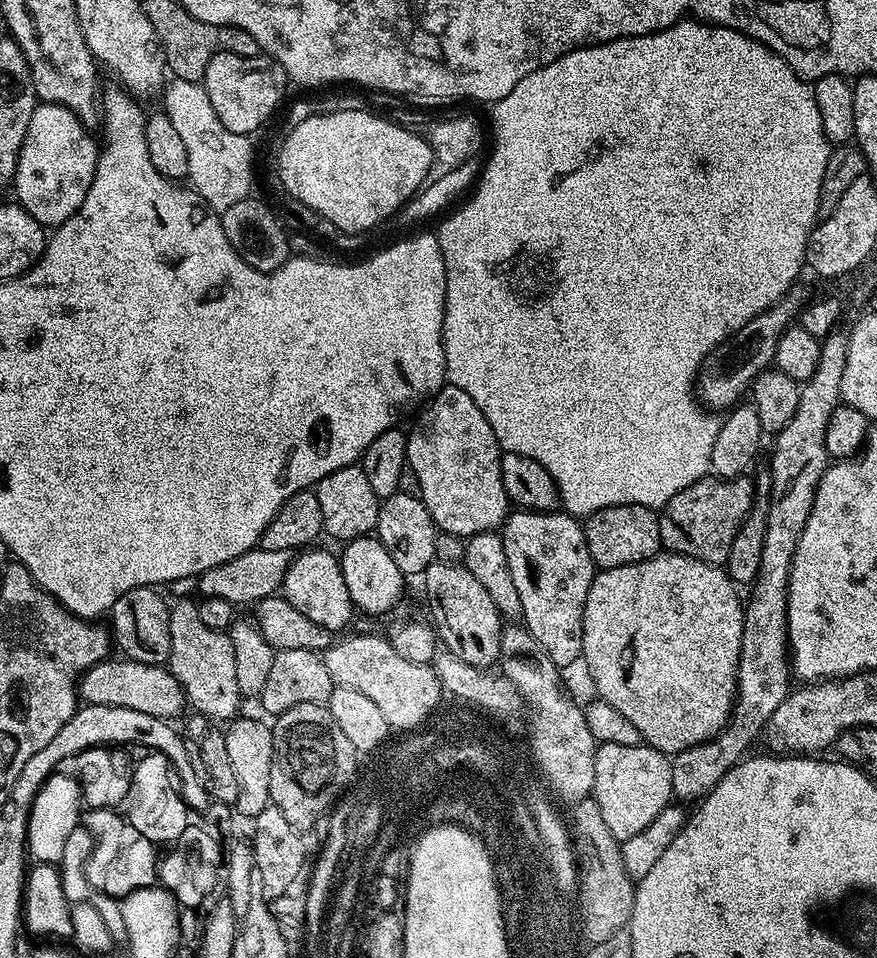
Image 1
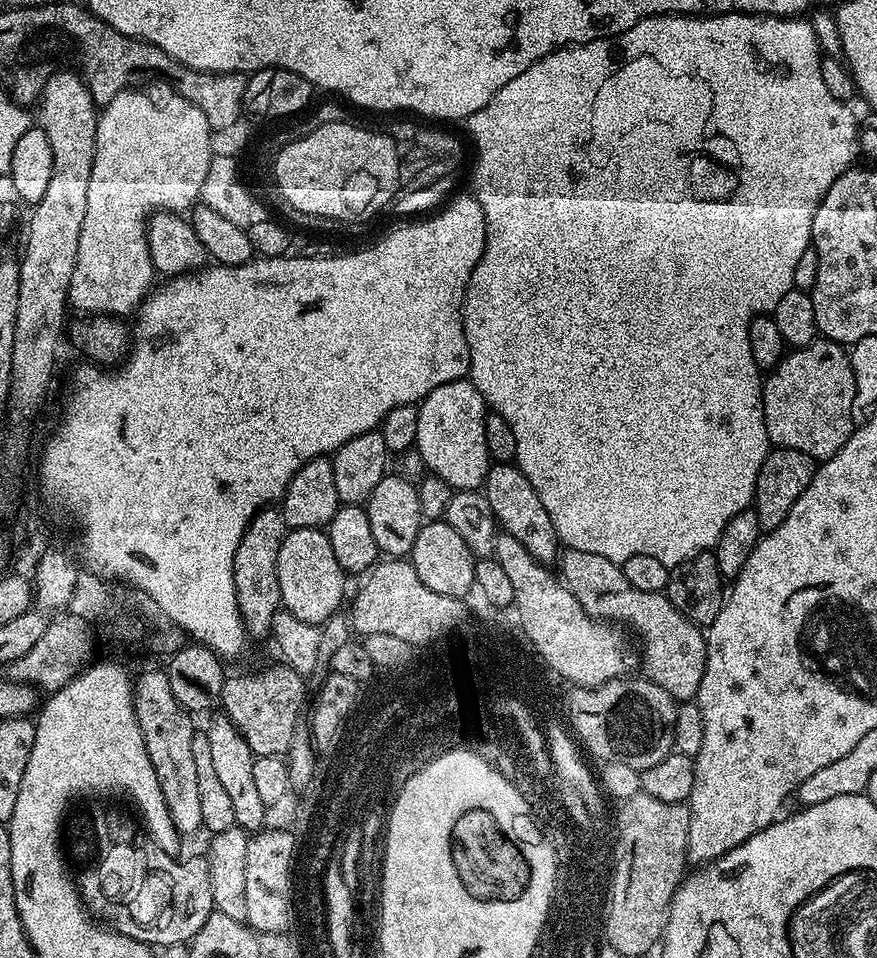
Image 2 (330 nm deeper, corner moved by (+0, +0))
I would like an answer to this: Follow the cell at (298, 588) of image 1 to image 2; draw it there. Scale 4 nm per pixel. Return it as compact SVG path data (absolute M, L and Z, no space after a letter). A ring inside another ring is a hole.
M293 528L284 537L282 550L278 550L278 590L283 611L294 614L294 618L302 618L302 622L317 626L325 624L330 617L341 611L344 580L346 573L342 566L338 566L338 558L334 558L327 531L319 528Z

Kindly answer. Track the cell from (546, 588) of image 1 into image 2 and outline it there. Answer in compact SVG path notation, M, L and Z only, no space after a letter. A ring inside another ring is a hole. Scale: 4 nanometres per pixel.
M493 463L483 482L482 491L490 502L490 510L494 510L497 525L516 538L537 562L548 566L551 565L552 559L552 563L557 559L562 545L556 539L554 522L550 522L550 514L546 514L546 506L542 506L542 498L538 498L534 486L530 486L530 482L515 463Z

